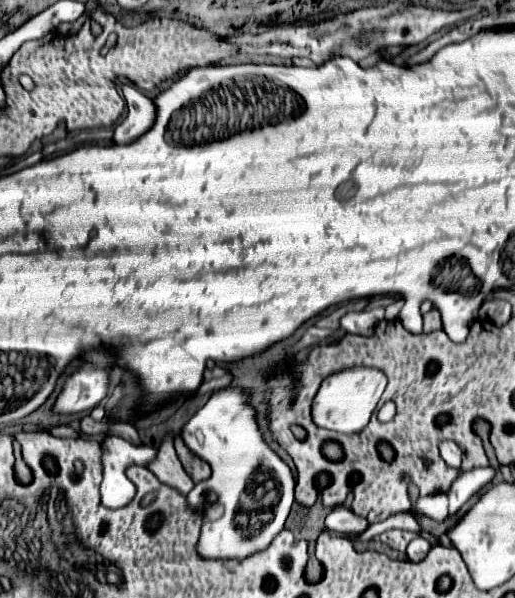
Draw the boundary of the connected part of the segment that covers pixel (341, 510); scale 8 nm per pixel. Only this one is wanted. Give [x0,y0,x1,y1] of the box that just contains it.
[324,507,369,535]

